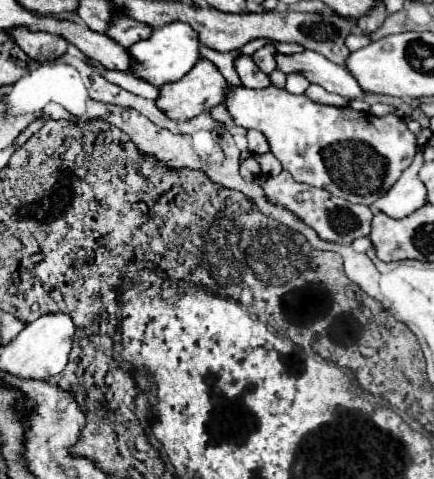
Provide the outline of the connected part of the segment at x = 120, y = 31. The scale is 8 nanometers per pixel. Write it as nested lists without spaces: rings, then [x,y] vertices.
[[[117,17],[107,31],[107,35],[123,47],[135,45],[135,41],[143,41],[143,39],[151,37],[151,33],[153,33],[153,27],[143,25],[131,17]]]

